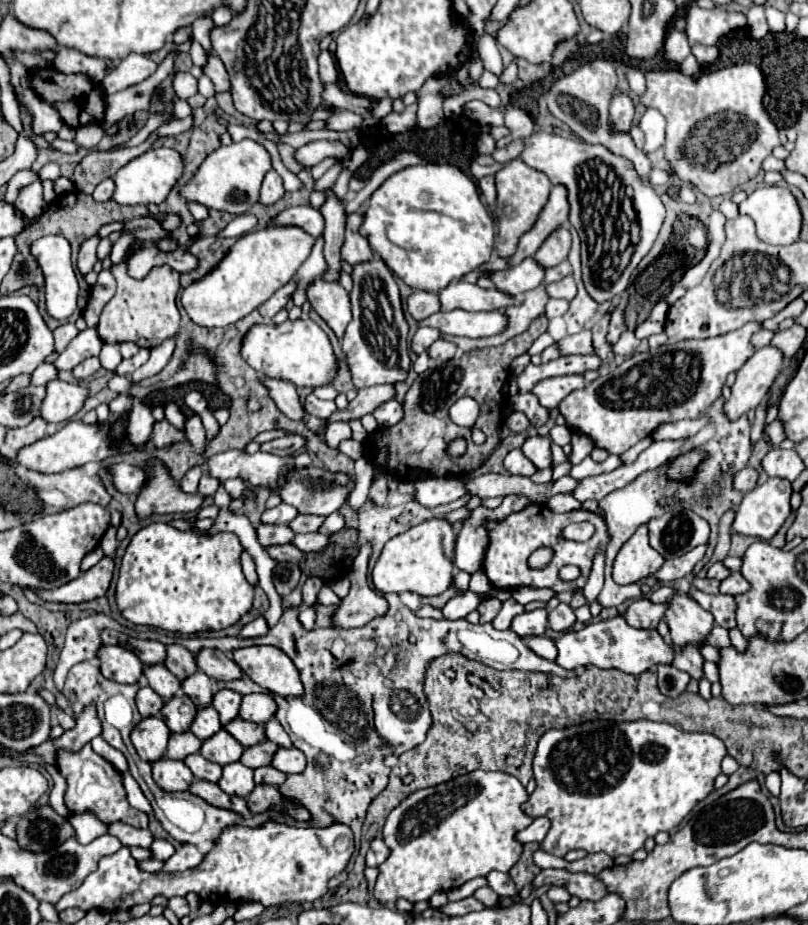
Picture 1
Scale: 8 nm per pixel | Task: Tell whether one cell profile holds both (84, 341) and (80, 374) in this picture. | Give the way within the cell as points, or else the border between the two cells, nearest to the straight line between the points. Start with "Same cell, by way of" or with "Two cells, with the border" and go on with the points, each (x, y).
Two cells, with the border (71, 371), (73, 370), (73, 368), (75, 368), (75, 366), (77, 366), (77, 364), (83, 362), (83, 360), (86, 360), (90, 357), (99, 357)

